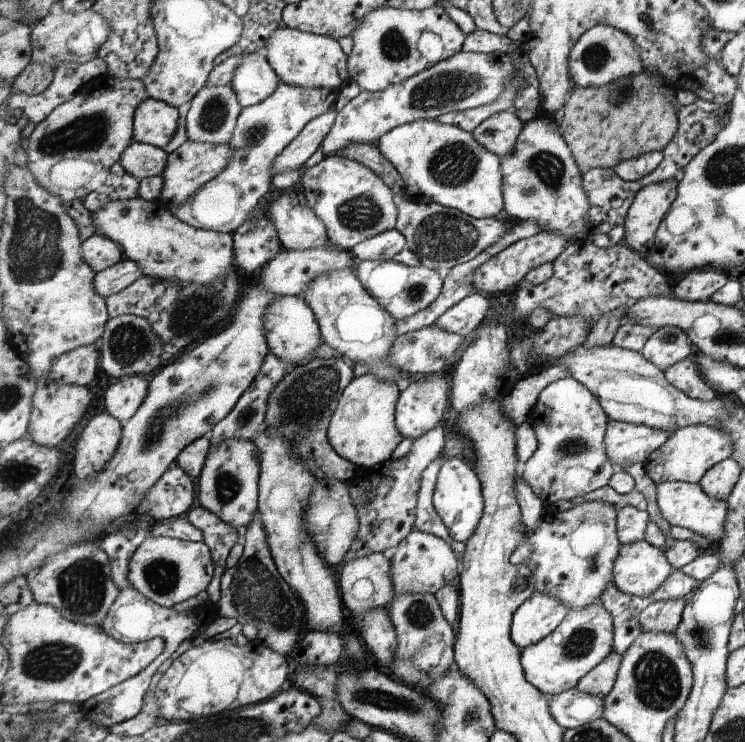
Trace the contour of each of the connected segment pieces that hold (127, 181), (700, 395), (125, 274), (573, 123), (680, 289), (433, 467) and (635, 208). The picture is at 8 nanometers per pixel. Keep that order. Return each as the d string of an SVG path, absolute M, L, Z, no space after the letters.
M119 162L111 169L110 178L103 188L99 188L86 196L83 204L92 213L99 212L104 201L139 197L139 184L141 184L141 181L136 176L128 173Z
M687 357L665 370L667 380L670 380L691 398L703 401L715 400L717 398L716 390L707 384L707 380L701 378L701 374L699 374L699 370L695 370L695 366L697 364L691 360L691 357Z
M124 258L111 268L97 273L97 276L95 276L95 292L109 298L109 296L117 294L131 286L143 275L144 272L137 262Z
M645 72L634 79L621 79L606 87L573 87L571 95L564 106L564 116L560 131L567 144L574 152L579 168L614 168L626 160L643 156L647 153L659 152L674 139L679 130L677 104L675 104L675 89L669 84L659 82L653 75Z
M699 269L688 272L674 290L679 298L686 301L709 301L729 281L724 270Z
M444 456L439 457L435 462L429 465L425 470L422 478L422 485L418 496L418 507L416 516L416 528L447 540L459 557L463 557L466 552L466 544L461 541L457 542L451 536L450 529L446 527L442 516L437 512L434 505L434 496L436 487L438 486L439 473L445 463Z
M679 169L677 178L669 182L650 184L642 188L629 208L625 225L625 243L642 254L648 256L657 245L657 231L667 212L678 196L679 182L683 177L683 169Z

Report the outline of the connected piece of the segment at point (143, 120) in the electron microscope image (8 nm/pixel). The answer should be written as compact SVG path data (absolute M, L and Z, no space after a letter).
M147 98L137 108L134 120L134 142L163 148L179 130L180 109L154 98Z

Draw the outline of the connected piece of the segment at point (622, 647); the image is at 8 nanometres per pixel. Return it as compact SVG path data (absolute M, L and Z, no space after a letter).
M611 582L603 592L603 600L600 601L610 610L614 616L615 640L614 650L623 654L631 648L631 644L637 640L637 636L644 630L641 626L640 614L652 602L647 598L627 594Z

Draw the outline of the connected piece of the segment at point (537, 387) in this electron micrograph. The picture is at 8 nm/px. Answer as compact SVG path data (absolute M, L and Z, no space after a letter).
M565 364L551 365L542 369L534 370L529 376L519 377L514 389L509 396L502 399L503 412L507 414L507 418L513 422L513 424L519 424L519 427L529 420L530 413L533 411L534 406L539 400L539 396L549 384L559 379L564 379L573 376L573 372L569 372L569 368Z

